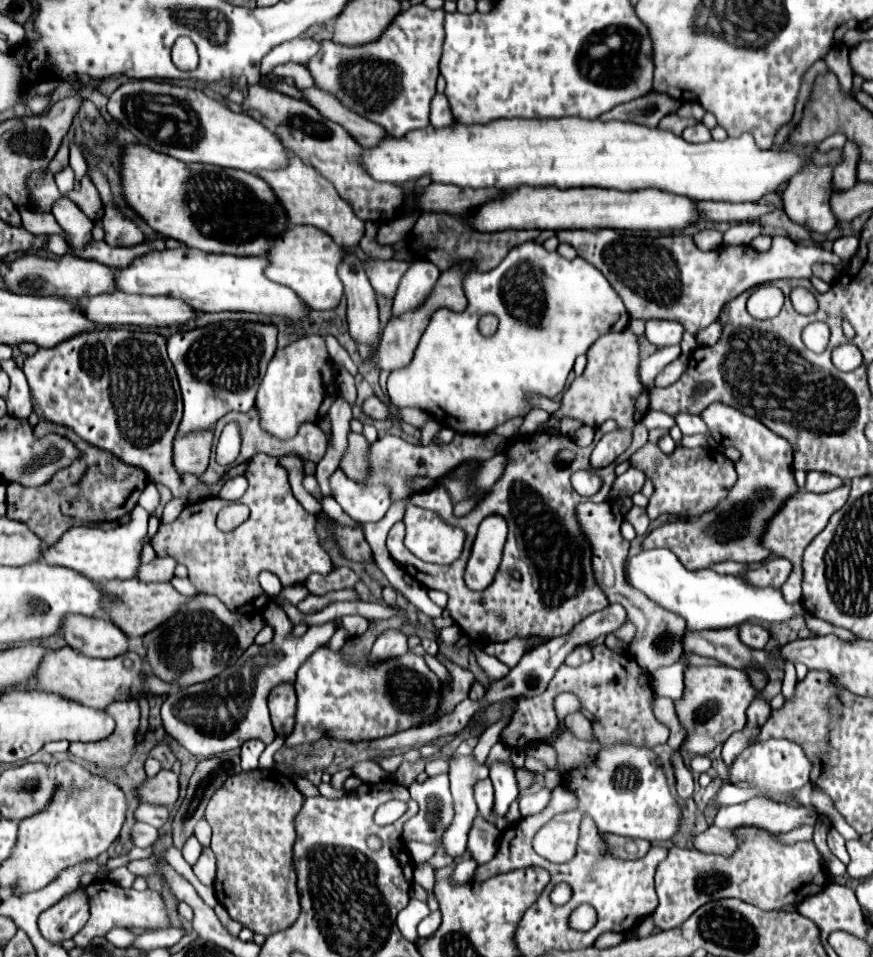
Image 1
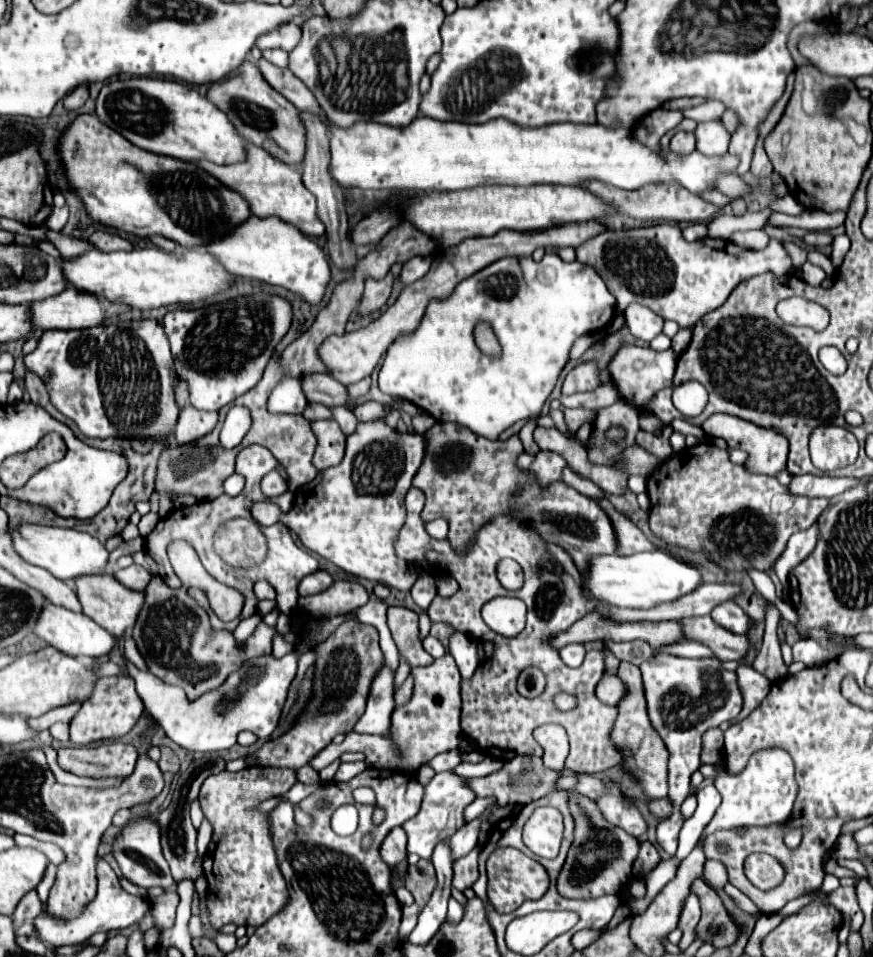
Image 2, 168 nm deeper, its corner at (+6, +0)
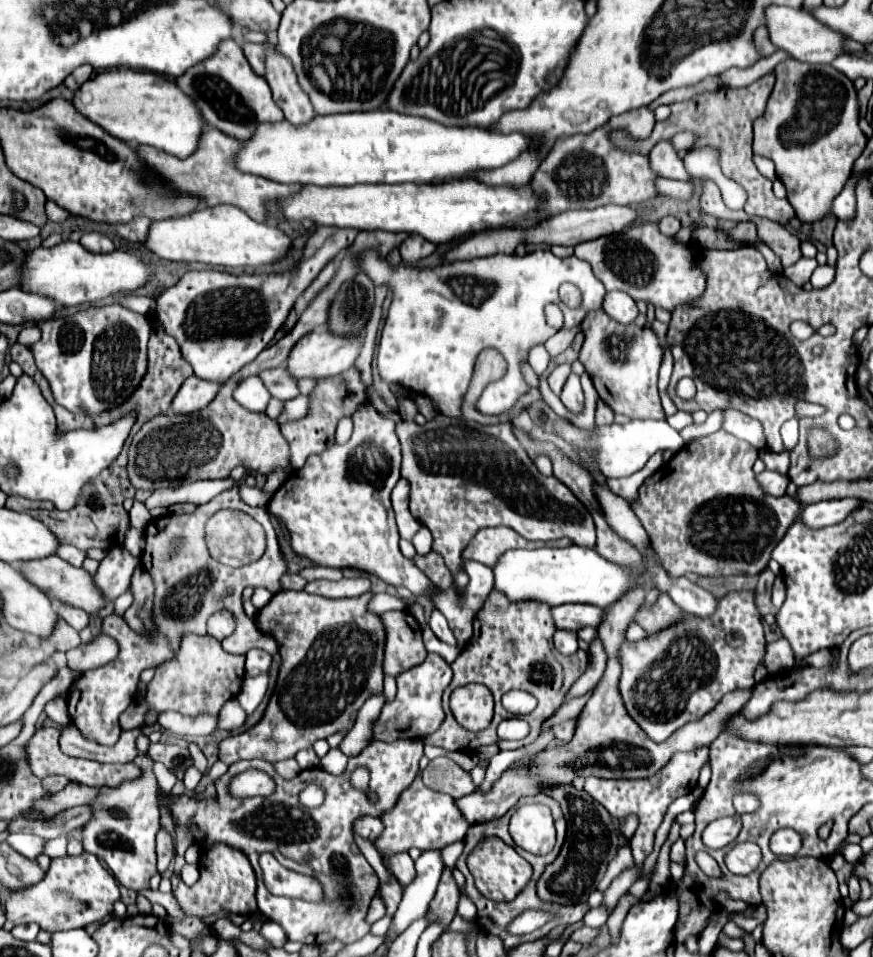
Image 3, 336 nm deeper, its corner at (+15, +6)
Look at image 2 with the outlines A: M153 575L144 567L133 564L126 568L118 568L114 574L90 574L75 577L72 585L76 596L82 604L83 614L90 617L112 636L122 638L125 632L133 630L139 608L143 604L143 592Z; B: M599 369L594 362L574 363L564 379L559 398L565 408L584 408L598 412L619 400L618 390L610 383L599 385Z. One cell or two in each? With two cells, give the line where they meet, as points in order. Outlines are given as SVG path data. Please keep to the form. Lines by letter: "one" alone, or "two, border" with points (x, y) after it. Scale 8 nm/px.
A: two, border (114, 574), (125, 586), (143, 591)
B: two, border (597, 387), (587, 391), (562, 395)

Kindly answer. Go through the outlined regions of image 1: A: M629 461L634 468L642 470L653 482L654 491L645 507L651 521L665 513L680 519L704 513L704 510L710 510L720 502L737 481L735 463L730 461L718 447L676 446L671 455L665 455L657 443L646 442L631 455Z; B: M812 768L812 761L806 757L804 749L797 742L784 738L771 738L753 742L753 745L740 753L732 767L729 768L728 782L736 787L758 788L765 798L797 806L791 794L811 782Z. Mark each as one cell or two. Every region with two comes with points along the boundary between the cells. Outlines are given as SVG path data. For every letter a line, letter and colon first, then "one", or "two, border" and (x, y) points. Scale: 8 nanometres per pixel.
A: one
B: one

